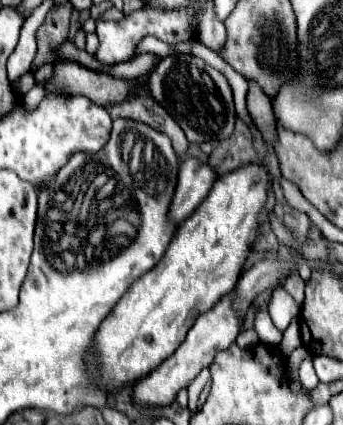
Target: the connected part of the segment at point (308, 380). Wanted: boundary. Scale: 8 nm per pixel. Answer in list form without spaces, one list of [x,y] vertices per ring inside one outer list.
[[[311,356],[303,359],[299,365],[299,379],[301,379],[301,383],[303,383],[305,389],[313,389],[319,383],[319,379],[315,375],[313,358]]]

